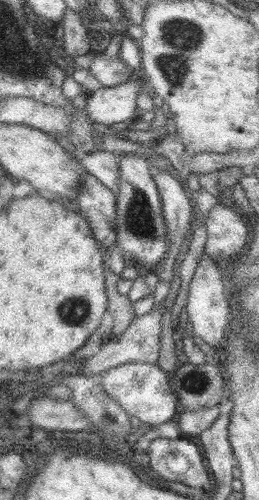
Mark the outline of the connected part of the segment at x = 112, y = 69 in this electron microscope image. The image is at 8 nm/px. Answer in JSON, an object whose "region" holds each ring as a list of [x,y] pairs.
{"region":[[[89,51],[87,55],[93,58],[85,69],[89,70],[102,87],[116,86],[118,83],[123,83],[127,77],[133,76],[118,57],[110,58],[103,51]]]}

